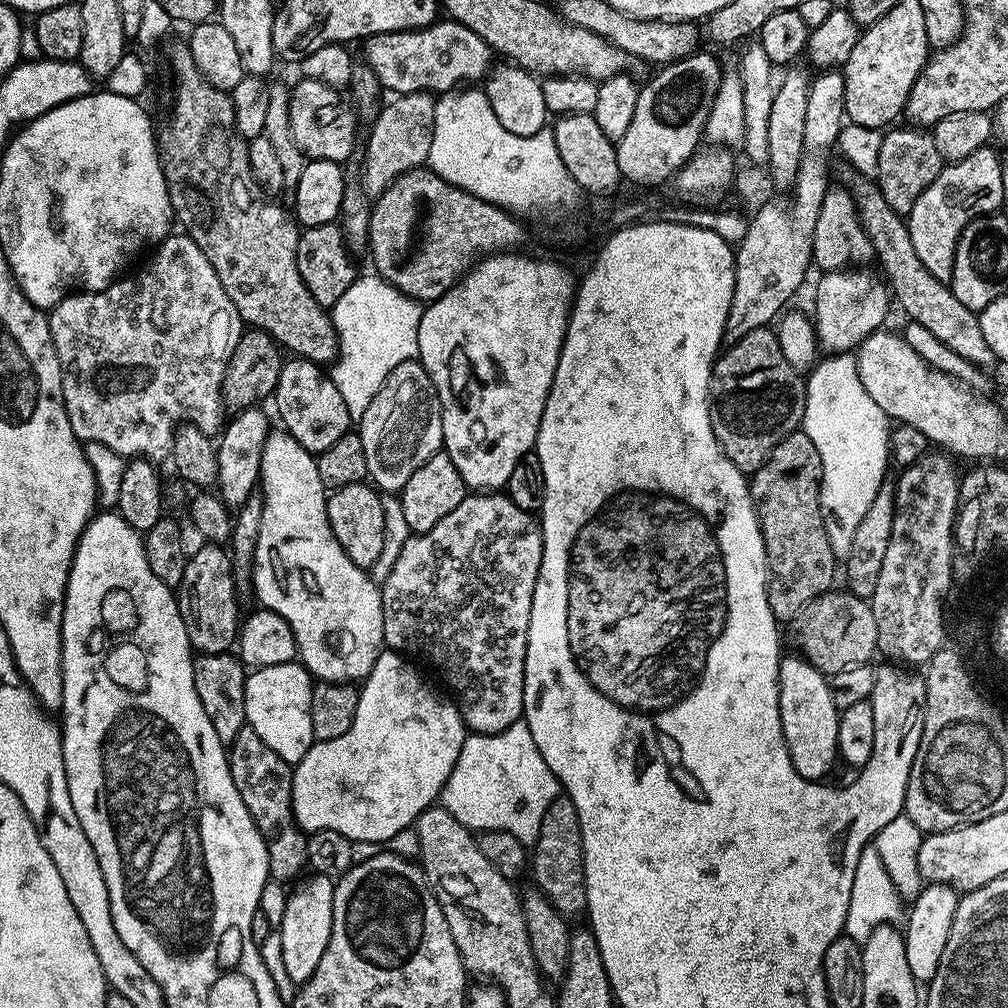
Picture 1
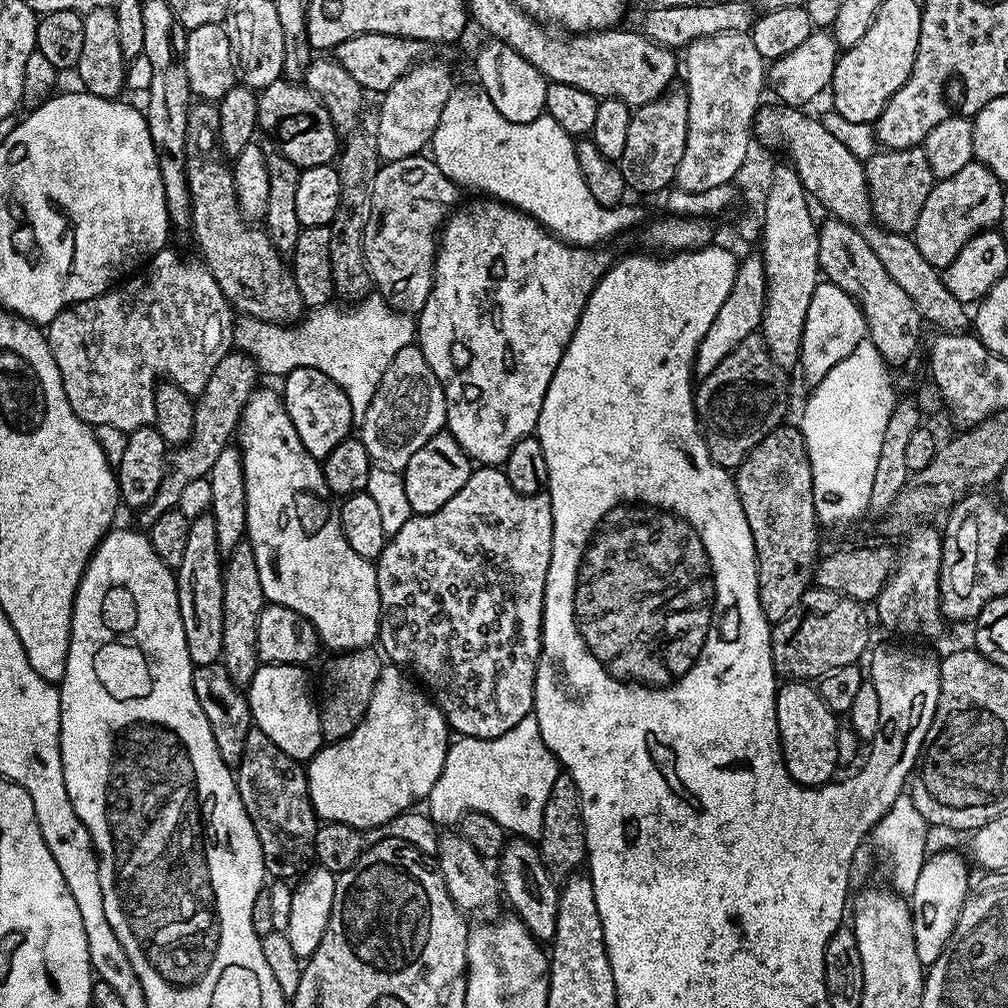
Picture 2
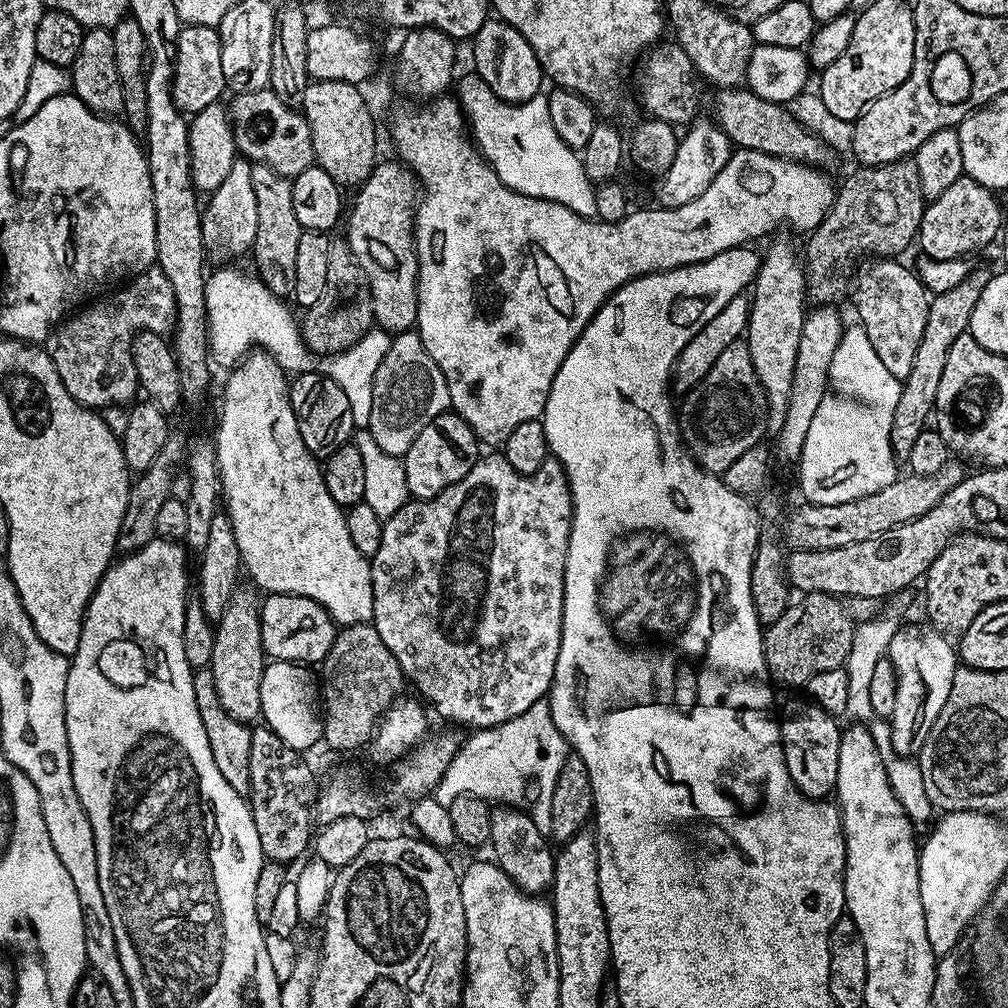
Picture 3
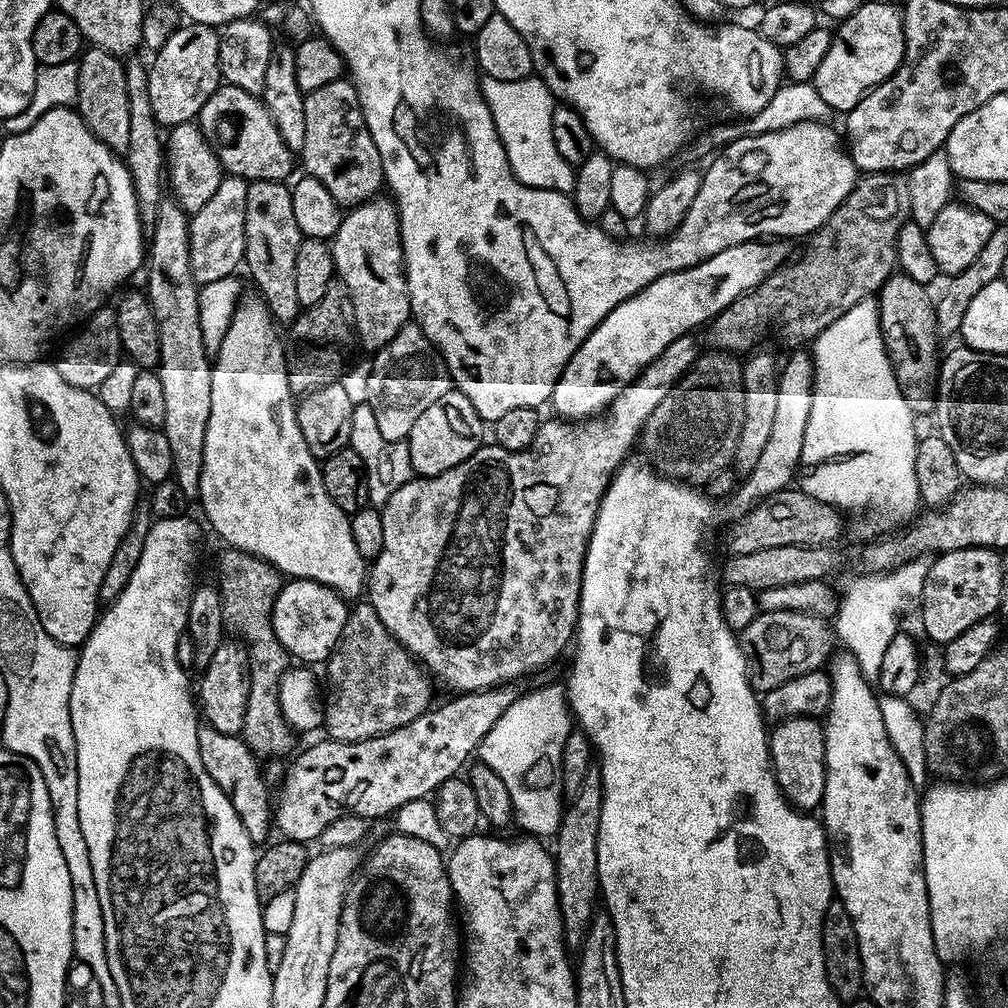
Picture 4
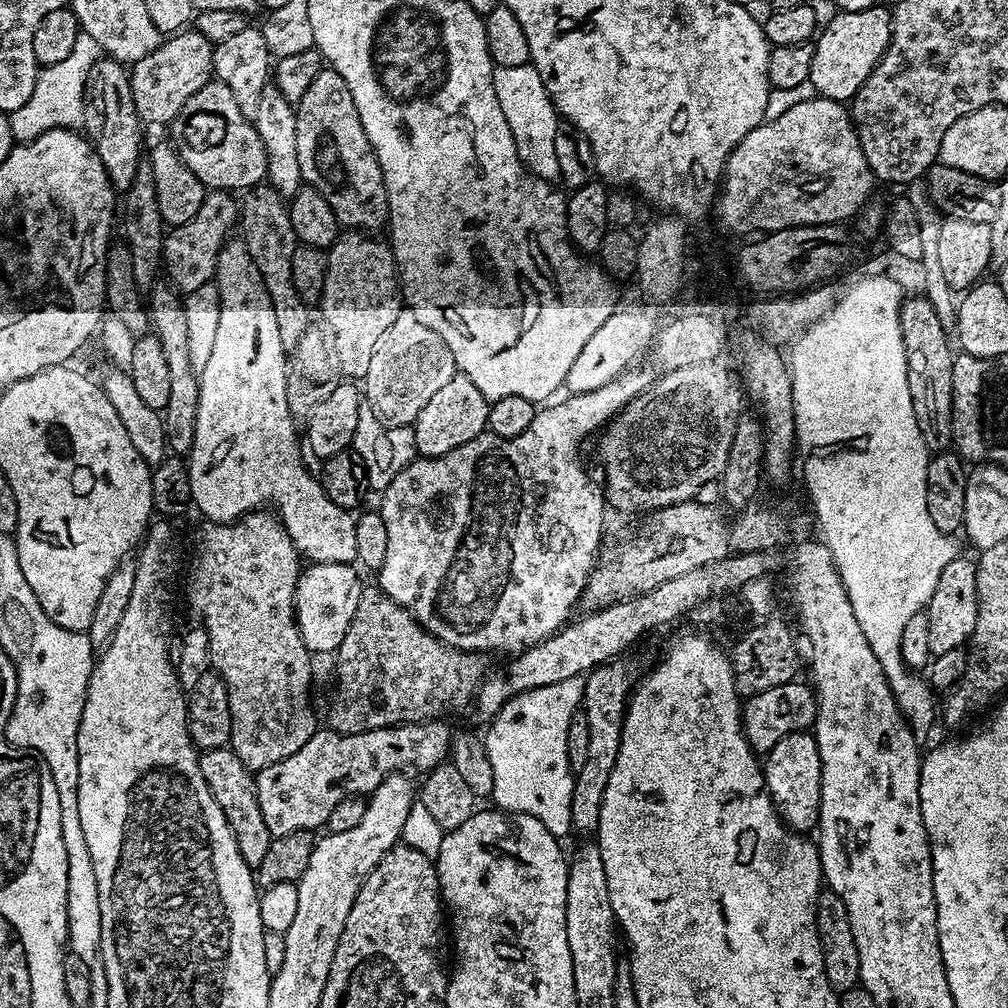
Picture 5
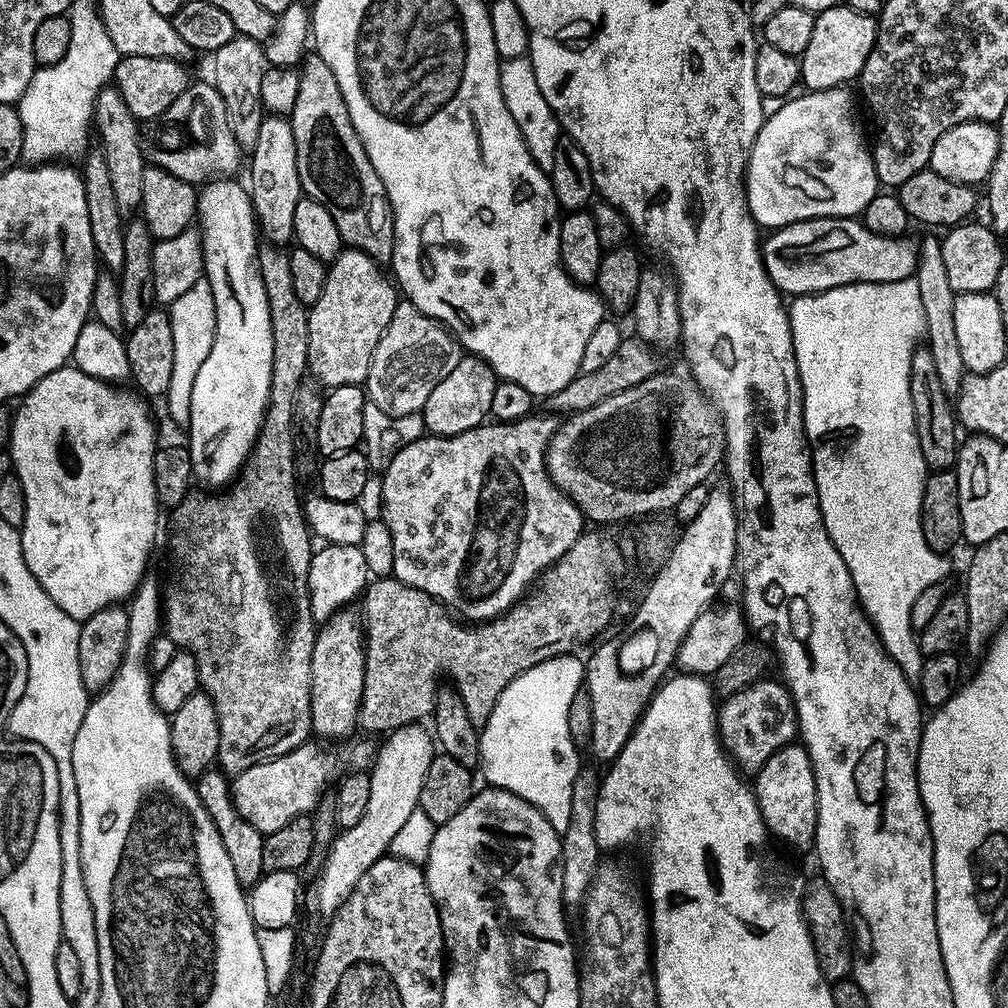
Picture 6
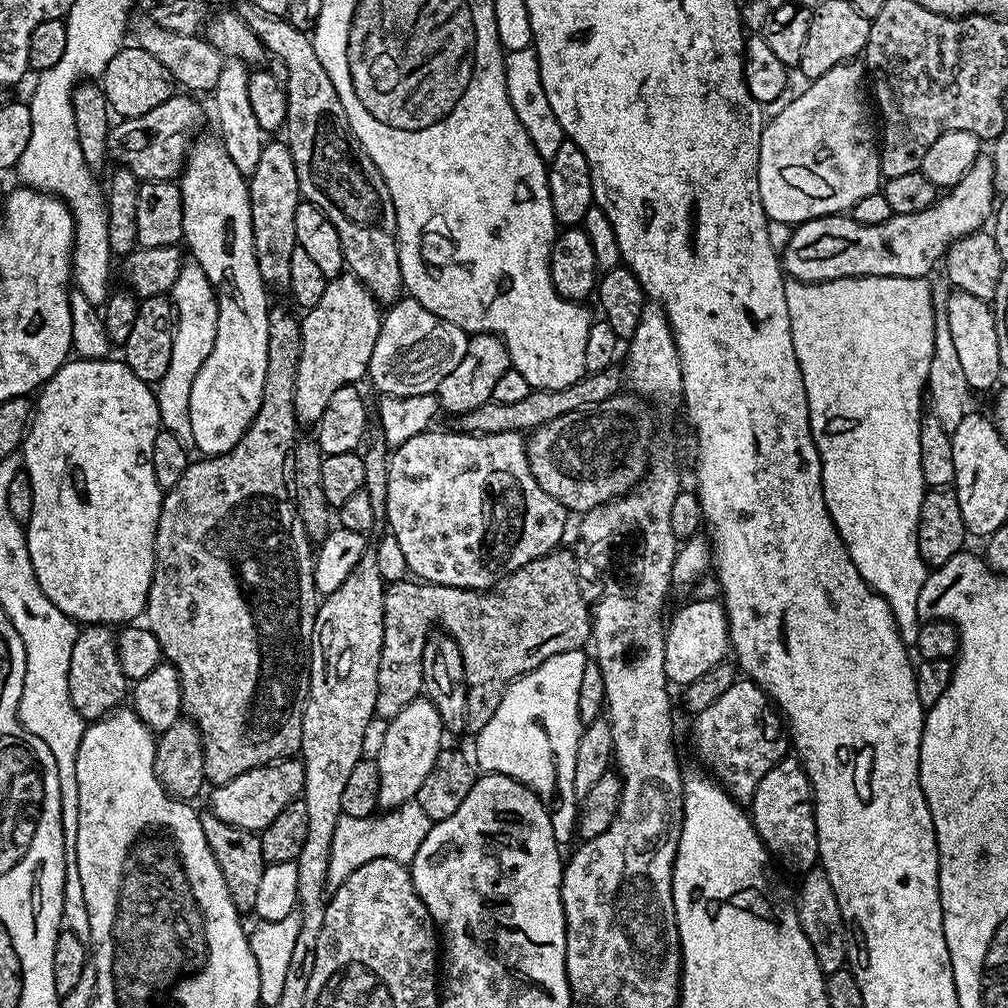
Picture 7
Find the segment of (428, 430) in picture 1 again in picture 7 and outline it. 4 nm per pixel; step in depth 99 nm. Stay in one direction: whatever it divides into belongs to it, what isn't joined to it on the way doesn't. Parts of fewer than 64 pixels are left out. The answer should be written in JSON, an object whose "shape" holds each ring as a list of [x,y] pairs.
{"shape":[[[405,295],[383,313],[380,322],[378,342],[374,342],[374,354],[370,354],[367,379],[377,388],[377,393],[386,396],[413,396],[414,394],[435,393],[436,387],[462,362],[462,354],[466,354],[469,333],[462,331],[454,322],[446,322],[446,318],[438,318],[438,314],[430,314],[422,302],[413,296]]]}

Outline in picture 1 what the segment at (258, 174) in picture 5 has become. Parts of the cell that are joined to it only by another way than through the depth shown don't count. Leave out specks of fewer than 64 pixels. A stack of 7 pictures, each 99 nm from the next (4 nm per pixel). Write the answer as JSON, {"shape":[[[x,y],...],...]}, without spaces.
{"shape":[[[300,78],[296,88],[291,89],[288,105],[290,106],[290,134],[294,134],[294,142],[298,150],[308,160],[329,160],[335,164],[344,159],[356,148],[356,124],[358,117],[353,105],[344,100],[339,91],[323,84],[320,80]]]}

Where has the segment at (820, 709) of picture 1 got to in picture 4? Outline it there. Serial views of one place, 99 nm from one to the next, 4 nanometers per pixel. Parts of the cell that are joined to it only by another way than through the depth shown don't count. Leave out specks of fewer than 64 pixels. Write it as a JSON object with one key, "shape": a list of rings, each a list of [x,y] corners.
{"shape":[[[795,716],[779,721],[771,729],[768,749],[772,755],[772,769],[778,786],[792,807],[801,810],[819,809],[823,805],[826,790],[826,742],[823,723],[810,716]]]}

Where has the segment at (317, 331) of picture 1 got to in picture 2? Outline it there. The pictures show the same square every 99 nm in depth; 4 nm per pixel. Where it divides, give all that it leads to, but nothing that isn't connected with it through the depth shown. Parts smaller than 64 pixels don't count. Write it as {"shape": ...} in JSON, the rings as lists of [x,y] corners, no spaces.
{"shape":[[[196,102],[188,109],[186,178],[192,203],[190,233],[200,247],[203,263],[208,265],[222,294],[237,313],[269,320],[272,324],[291,325],[305,311],[302,294],[294,286],[291,267],[272,245],[268,233],[240,212],[232,169],[218,147],[214,126],[219,123],[220,110],[215,103]]]}

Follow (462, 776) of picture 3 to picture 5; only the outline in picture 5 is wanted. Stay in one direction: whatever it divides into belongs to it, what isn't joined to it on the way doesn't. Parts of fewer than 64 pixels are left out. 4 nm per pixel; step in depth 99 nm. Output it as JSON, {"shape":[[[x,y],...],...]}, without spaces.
{"shape":[[[575,676],[574,678],[566,678],[564,682],[554,682],[548,686],[534,688],[529,692],[523,692],[513,698],[491,721],[492,729],[486,732],[486,743],[488,745],[488,753],[490,754],[490,766],[494,766],[494,790],[491,799],[496,800],[495,807],[502,812],[521,812],[522,814],[530,814],[534,818],[538,818],[538,822],[542,822],[542,826],[546,826],[546,830],[550,830],[550,834],[554,834],[558,838],[564,838],[567,832],[573,831],[572,815],[570,814],[570,794],[574,794],[574,782],[576,781],[574,770],[568,764],[568,755],[566,754],[566,730],[570,730],[570,718],[581,707],[584,699],[584,676]]]}

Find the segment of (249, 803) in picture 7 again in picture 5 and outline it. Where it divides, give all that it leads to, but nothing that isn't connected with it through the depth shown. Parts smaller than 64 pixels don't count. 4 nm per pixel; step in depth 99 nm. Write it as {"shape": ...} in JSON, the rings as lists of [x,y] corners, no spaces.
{"shape":[[[437,718],[422,724],[398,724],[395,728],[379,728],[362,734],[317,730],[310,742],[302,746],[302,750],[255,773],[258,806],[262,806],[262,818],[266,818],[270,834],[275,838],[294,834],[298,830],[316,830],[319,824],[320,827],[327,825],[334,806],[338,806],[338,802],[342,802],[347,796],[367,797],[387,776],[412,770],[408,768],[417,768],[420,774],[424,774],[428,769],[445,763],[454,732],[453,729],[448,729],[444,722],[443,719]]]}

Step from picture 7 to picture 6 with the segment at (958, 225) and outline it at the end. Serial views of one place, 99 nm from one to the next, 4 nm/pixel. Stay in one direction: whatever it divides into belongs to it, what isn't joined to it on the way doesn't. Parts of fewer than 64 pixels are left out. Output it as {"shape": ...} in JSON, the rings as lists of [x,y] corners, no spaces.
{"shape":[[[819,216],[813,220],[803,220],[775,229],[772,236],[763,241],[762,255],[770,282],[782,293],[811,294],[825,292],[847,284],[881,284],[909,279],[916,270],[918,248],[908,238],[874,234],[863,222],[856,218],[842,216]]]}

